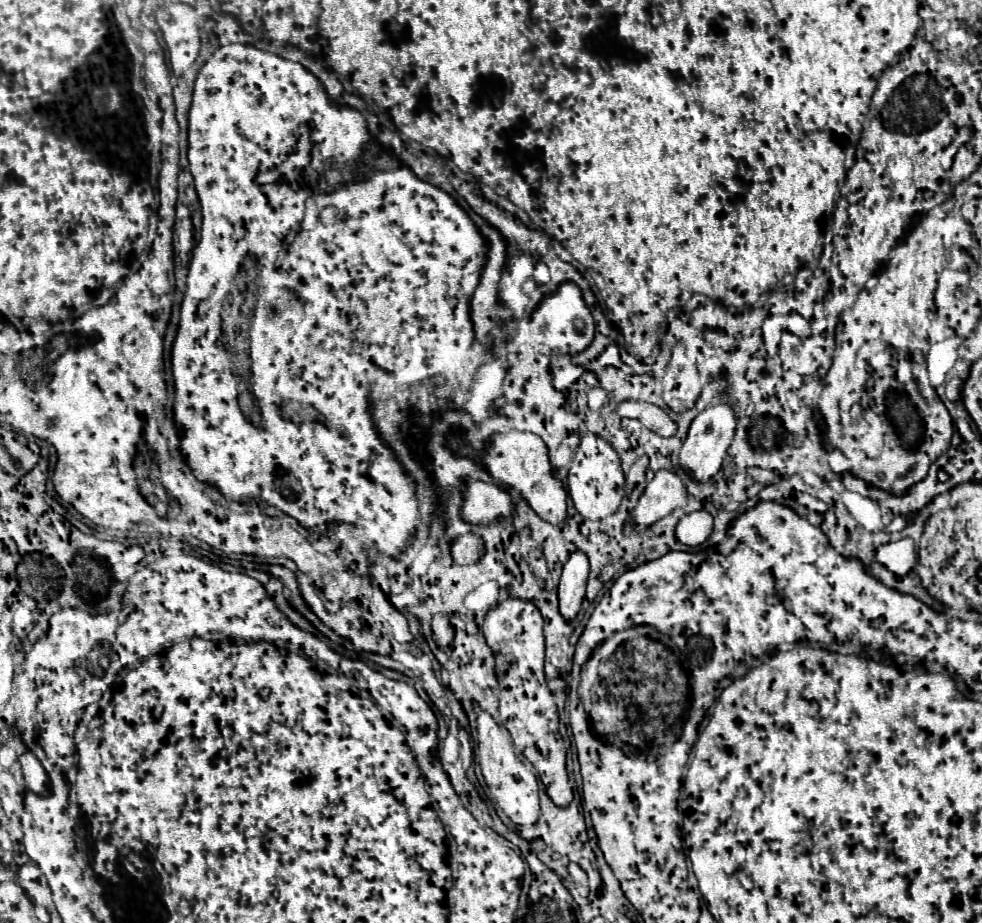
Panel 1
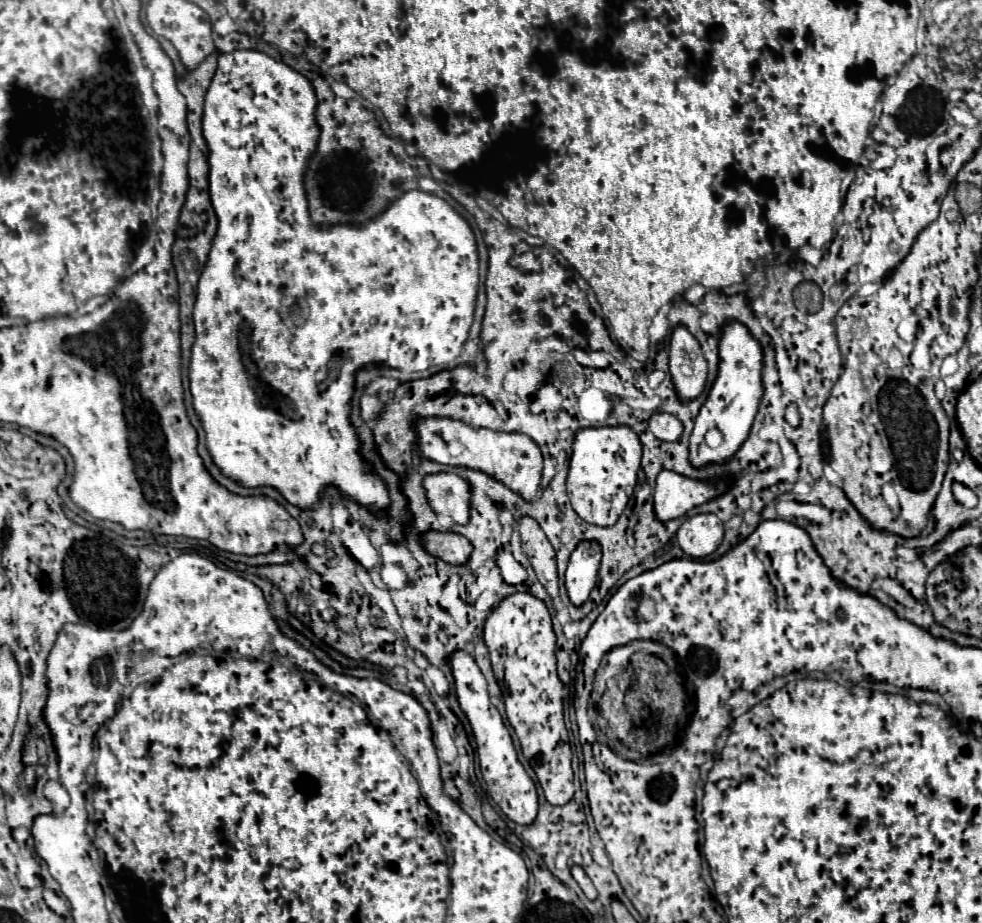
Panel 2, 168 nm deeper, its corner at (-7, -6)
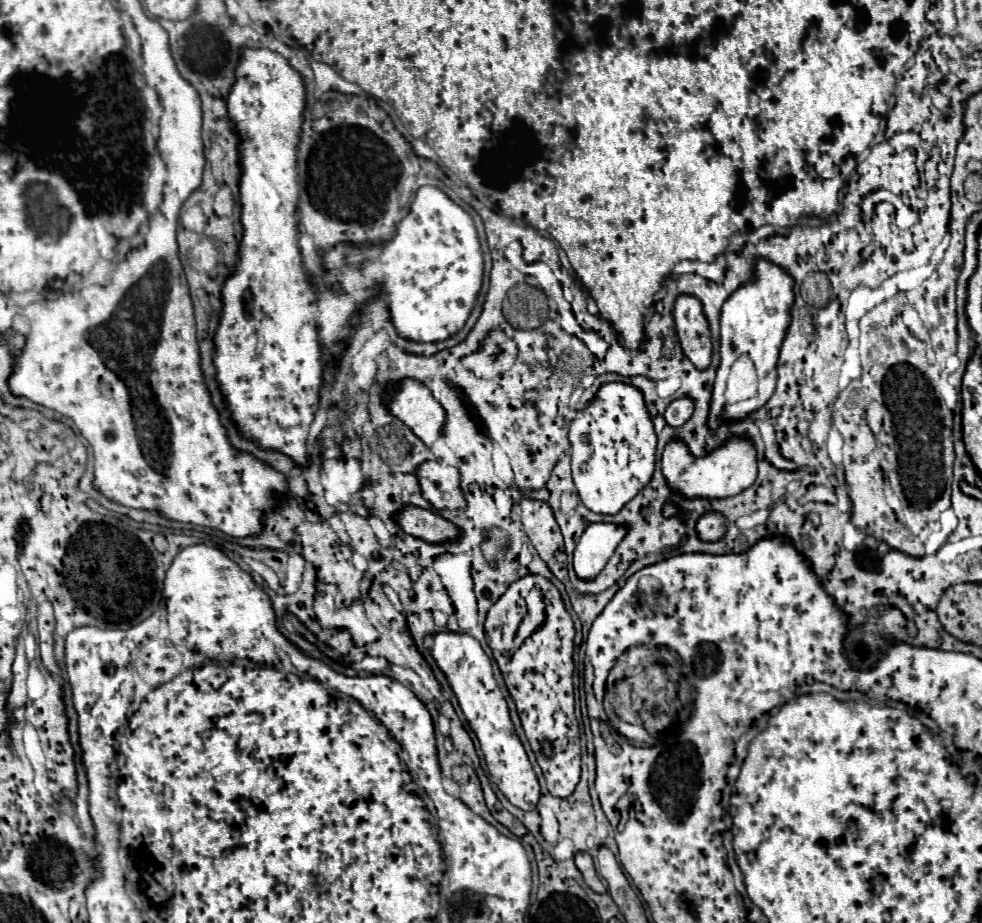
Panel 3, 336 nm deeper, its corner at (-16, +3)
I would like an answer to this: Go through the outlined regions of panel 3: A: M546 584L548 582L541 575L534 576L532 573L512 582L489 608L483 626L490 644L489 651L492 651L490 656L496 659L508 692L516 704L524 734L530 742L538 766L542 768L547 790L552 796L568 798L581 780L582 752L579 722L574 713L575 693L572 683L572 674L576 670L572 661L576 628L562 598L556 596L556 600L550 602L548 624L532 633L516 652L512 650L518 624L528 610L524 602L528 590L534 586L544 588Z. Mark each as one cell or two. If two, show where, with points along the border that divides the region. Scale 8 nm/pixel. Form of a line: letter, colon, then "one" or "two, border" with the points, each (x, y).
A: one

